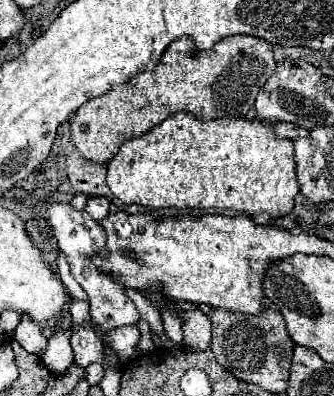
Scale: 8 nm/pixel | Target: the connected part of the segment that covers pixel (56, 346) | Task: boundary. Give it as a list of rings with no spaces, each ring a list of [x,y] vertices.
[[[72,329],[54,333],[48,339],[48,349],[42,355],[42,363],[54,373],[62,373],[64,367],[68,367],[72,363],[74,355],[72,355],[72,347],[70,347],[70,331]]]

